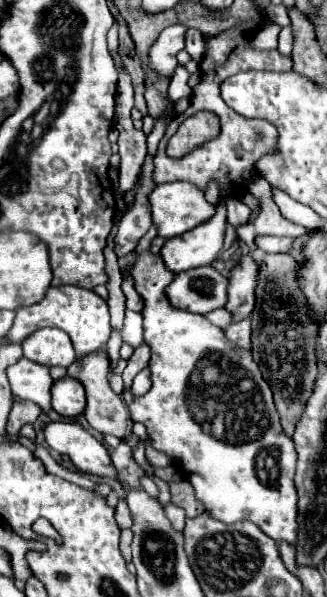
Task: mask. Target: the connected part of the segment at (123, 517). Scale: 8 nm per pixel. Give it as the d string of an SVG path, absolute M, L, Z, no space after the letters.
M124 499L116 505L116 521L118 521L118 527L120 527L120 529L132 527L132 515L130 515L128 503L126 503Z

